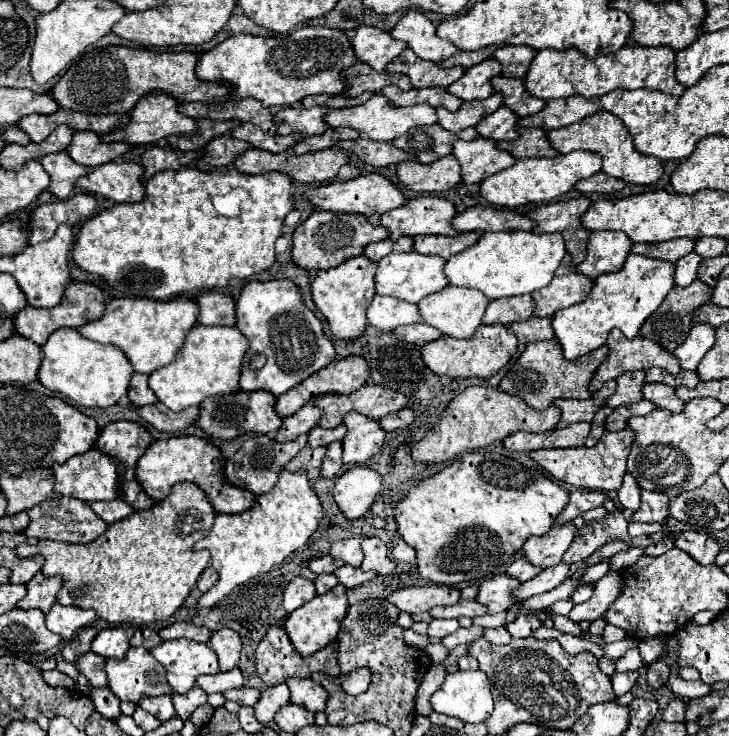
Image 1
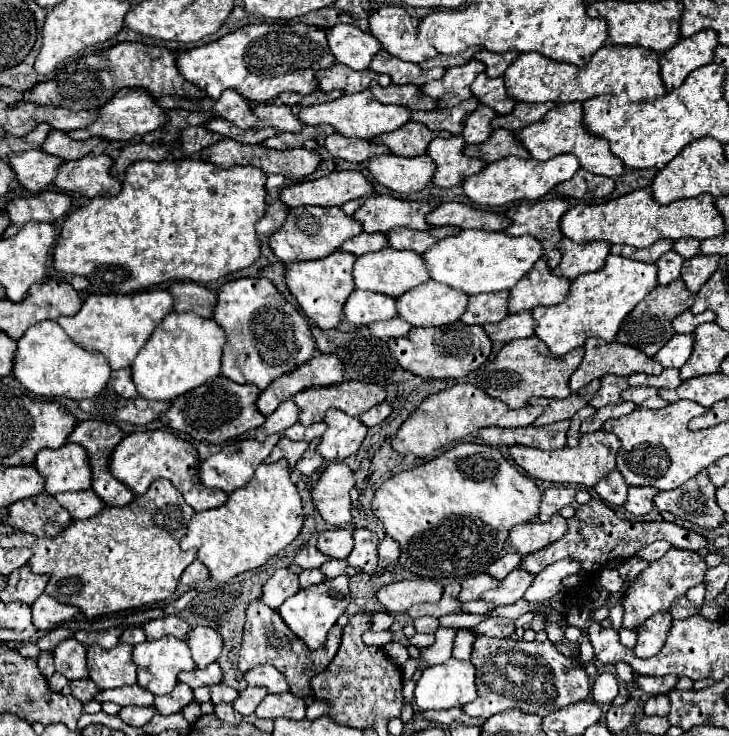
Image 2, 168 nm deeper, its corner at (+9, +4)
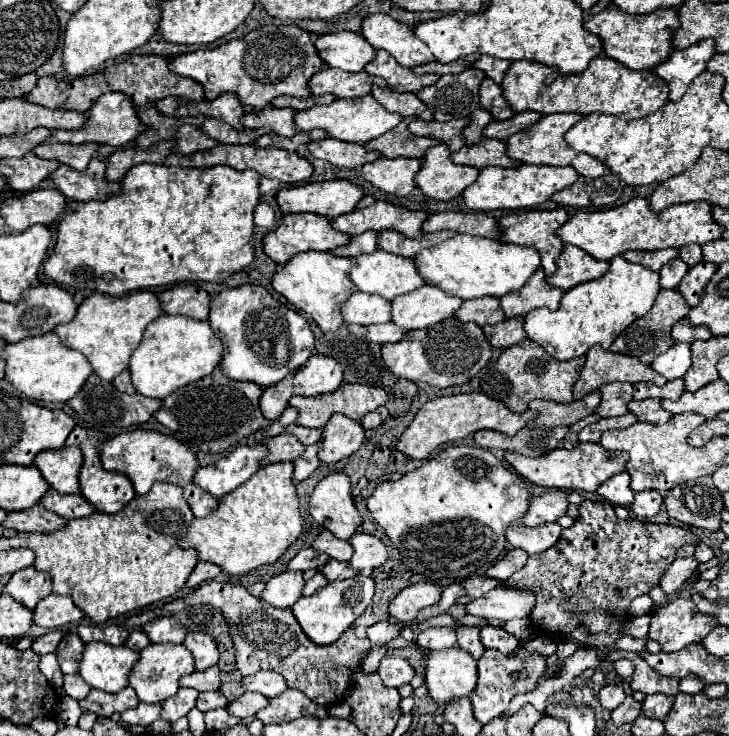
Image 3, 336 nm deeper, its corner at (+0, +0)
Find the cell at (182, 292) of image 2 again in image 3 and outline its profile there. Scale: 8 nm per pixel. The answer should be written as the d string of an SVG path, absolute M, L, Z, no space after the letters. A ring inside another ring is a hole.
M176 285L158 295L160 307L168 315L186 315L192 319L206 321L210 295L196 285Z

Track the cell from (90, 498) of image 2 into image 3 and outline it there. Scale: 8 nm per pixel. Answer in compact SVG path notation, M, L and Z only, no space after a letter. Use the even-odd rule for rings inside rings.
M48 489L38 503L44 509L48 509L48 511L60 515L60 517L64 517L66 521L68 519L80 519L80 517L92 515L96 511L86 499L80 499L80 495L60 495L54 489Z

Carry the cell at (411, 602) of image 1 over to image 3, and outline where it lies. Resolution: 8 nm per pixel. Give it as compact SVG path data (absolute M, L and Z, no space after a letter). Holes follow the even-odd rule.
M414 583L402 589L388 607L388 613L398 621L398 623L410 623L416 619L418 611L422 607L430 607L438 603L440 599L440 587L434 583Z

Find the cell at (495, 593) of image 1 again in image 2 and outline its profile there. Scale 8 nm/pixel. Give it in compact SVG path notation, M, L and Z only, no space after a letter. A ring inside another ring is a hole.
M481 573L481 575L465 579L461 585L463 585L463 589L459 593L459 601L467 603L467 601L477 601L489 589L499 587L499 581L487 573Z

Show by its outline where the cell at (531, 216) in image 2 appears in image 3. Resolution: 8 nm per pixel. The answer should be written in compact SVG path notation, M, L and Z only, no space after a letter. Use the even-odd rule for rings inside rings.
M558 207L552 211L538 211L538 209L530 209L530 211L514 211L504 215L498 221L498 229L500 229L500 241L504 243L516 243L516 245L524 245L524 247L534 247L540 257L542 257L542 269L546 273L546 277L550 277L556 271L556 259L564 247L564 243L556 237L556 231L568 221L568 213Z

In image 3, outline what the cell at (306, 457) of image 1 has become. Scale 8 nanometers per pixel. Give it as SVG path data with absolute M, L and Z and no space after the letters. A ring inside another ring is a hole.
M288 433L264 439L262 445L268 449L268 455L260 461L262 465L280 463L280 461L292 461L292 459L296 459L296 455L300 455L300 451L304 451L304 445L300 441L296 441Z

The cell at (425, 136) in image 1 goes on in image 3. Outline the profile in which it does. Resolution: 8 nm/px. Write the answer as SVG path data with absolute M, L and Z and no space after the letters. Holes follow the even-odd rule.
M402 119L392 131L368 141L364 147L368 151L378 151L384 157L414 157L422 159L424 151L440 141L428 137L416 137L408 131L408 123L412 119Z

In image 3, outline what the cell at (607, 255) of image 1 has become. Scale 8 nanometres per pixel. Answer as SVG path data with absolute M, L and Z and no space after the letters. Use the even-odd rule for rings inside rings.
M564 245L560 257L556 259L556 267L558 267L556 273L546 281L552 287L560 287L568 291L584 281L602 277L608 269L608 261L596 261L584 249L576 245Z

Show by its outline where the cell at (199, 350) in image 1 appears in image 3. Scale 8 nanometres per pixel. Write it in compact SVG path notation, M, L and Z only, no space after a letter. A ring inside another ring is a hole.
M160 315L152 325L146 327L140 345L134 349L130 359L132 385L144 397L164 399L172 391L184 387L184 383L192 383L212 373L222 355L222 341L212 331L208 321L198 321L190 317L178 315Z

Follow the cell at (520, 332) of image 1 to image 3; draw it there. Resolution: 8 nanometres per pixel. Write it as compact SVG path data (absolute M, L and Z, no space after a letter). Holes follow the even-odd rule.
M512 317L512 319L504 319L498 325L484 325L482 331L492 347L504 349L504 347L512 347L520 343L522 339L526 339L522 323L524 323L522 317Z

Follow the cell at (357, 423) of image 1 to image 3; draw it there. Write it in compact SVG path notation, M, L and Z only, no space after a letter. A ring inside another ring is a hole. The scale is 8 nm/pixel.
M336 413L328 419L322 433L322 447L318 459L322 463L338 463L358 451L364 439L364 429L360 423Z

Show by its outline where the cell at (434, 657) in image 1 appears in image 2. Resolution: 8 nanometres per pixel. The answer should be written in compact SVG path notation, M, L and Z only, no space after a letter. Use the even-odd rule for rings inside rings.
M459 629L455 641L453 641L453 657L459 661L469 661L471 659L471 647L473 647L475 637L467 629Z

